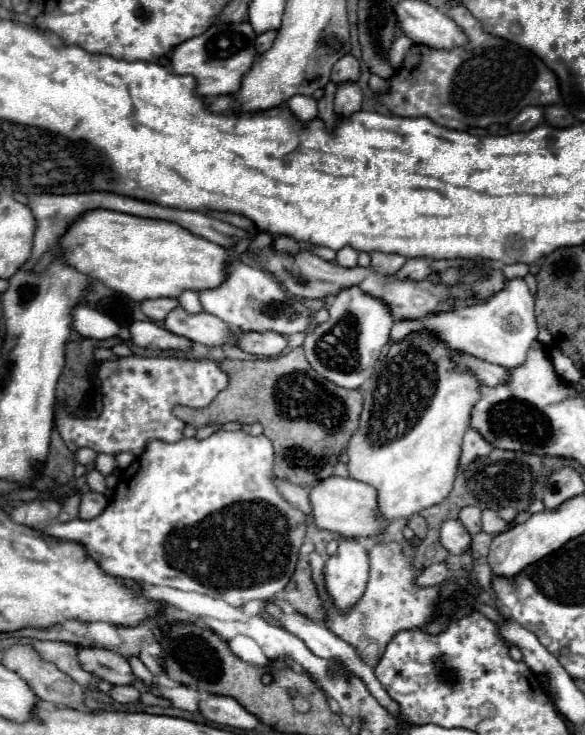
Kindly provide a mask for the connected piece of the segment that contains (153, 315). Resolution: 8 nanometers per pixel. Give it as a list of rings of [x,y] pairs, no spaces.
[[[150,299],[142,303],[142,311],[146,317],[150,317],[152,321],[164,321],[166,315],[176,309],[180,303],[178,299]]]

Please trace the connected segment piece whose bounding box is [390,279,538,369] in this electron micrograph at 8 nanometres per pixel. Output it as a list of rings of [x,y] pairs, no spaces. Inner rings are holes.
[[[510,279],[500,293],[492,295],[492,299],[478,305],[470,305],[462,309],[458,307],[454,311],[436,313],[436,315],[426,315],[424,319],[416,319],[416,321],[396,321],[390,331],[390,337],[394,341],[400,341],[408,333],[420,331],[420,329],[432,331],[444,343],[448,343],[450,347],[458,351],[464,351],[468,355],[474,355],[494,365],[502,365],[506,369],[520,367],[528,351],[538,339],[538,323],[534,317],[534,297],[528,285],[524,283],[524,279]]]

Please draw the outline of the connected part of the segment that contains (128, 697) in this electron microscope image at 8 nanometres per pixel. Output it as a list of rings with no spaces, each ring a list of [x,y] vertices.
[[[124,685],[124,687],[112,687],[110,697],[118,703],[138,703],[140,701],[140,691],[132,685]]]

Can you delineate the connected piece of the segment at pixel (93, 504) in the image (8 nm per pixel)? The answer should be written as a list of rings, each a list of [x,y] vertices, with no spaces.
[[[88,491],[82,495],[82,503],[80,503],[80,519],[94,519],[98,517],[108,505],[108,497],[104,493],[94,493]]]

